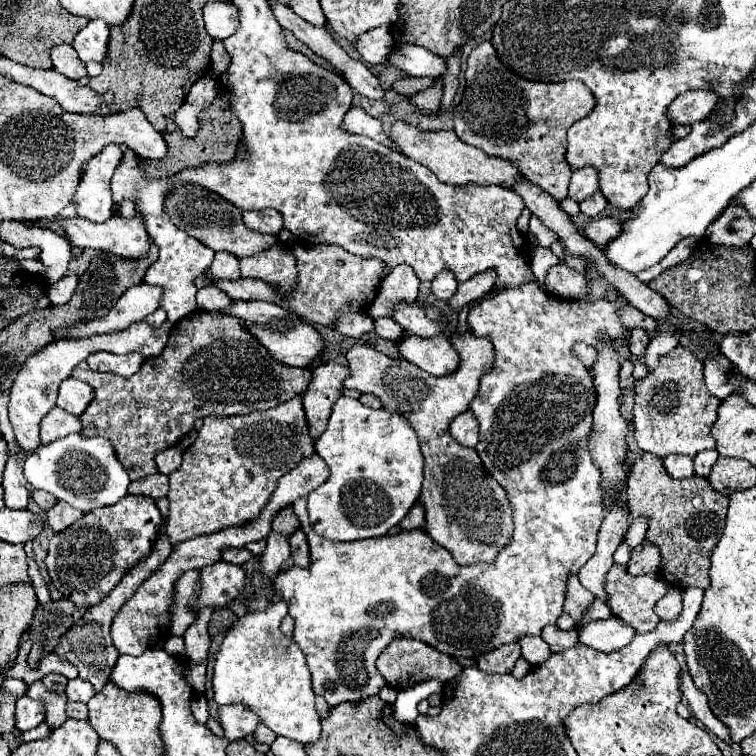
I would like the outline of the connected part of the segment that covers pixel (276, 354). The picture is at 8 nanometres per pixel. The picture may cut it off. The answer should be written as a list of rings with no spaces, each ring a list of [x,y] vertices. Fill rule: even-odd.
[[[234,300],[226,310],[220,310],[222,314],[234,316],[238,320],[244,320],[246,330],[268,350],[268,354],[288,366],[300,366],[306,368],[308,364],[314,362],[314,358],[320,356],[320,352],[324,350],[324,340],[320,338],[320,334],[314,330],[314,326],[306,324],[302,318],[298,318],[296,314],[292,314],[290,310],[272,304],[272,302],[264,302],[264,300]]]

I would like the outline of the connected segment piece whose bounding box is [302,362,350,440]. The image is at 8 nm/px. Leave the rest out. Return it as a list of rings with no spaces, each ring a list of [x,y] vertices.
[[[326,362],[324,366],[314,368],[314,376],[308,384],[306,396],[302,394],[302,404],[312,440],[318,440],[318,436],[326,430],[332,404],[340,396],[340,390],[348,376],[350,370],[334,362]]]

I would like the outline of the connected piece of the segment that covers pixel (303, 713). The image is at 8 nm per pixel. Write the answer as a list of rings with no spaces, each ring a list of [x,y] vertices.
[[[280,600],[266,610],[248,612],[232,624],[214,662],[214,700],[218,704],[244,704],[278,736],[312,744],[322,732],[320,714],[314,708],[314,692],[304,654],[280,630],[286,614],[288,606]]]

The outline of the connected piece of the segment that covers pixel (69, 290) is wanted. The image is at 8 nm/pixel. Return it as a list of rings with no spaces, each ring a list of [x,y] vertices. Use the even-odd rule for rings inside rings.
[[[68,274],[68,276],[62,278],[60,282],[52,284],[52,286],[48,288],[46,294],[48,294],[48,298],[52,300],[54,306],[58,306],[58,304],[66,304],[66,302],[72,298],[72,294],[74,294],[76,284],[78,284],[78,276],[76,276],[76,274]]]

